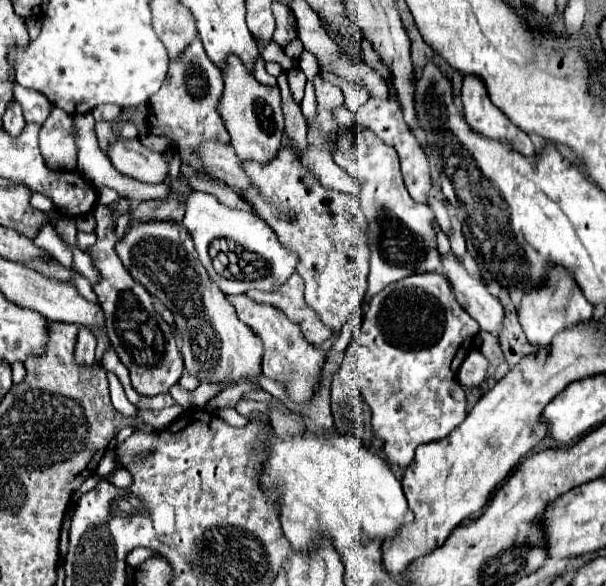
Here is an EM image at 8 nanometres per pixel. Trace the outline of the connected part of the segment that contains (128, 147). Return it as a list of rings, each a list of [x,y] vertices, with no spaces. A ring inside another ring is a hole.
[[[120,140],[120,142],[116,142],[114,146],[108,148],[108,158],[110,158],[110,162],[114,164],[114,168],[118,172],[122,172],[124,176],[130,176],[134,180],[140,180],[144,184],[160,184],[168,178],[166,156],[162,152],[154,152],[154,150],[146,148],[138,140]]]

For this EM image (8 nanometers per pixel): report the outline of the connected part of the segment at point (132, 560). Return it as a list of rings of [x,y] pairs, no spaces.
[[[134,548],[128,556],[126,556],[126,562],[128,566],[140,566],[144,560],[148,560],[150,556],[156,556],[156,552],[152,552],[150,548]]]

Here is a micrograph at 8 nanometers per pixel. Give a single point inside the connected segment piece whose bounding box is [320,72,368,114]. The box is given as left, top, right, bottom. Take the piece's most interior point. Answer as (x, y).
(355, 95)

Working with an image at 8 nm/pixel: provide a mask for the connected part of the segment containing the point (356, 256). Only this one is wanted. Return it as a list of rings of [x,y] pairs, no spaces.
[[[286,144],[278,150],[270,164],[258,164],[254,160],[242,160],[242,170],[250,176],[250,188],[242,190],[242,198],[248,206],[262,218],[274,232],[278,232],[278,240],[292,252],[298,254],[298,274],[306,282],[306,302],[312,310],[318,312],[320,320],[332,330],[340,330],[354,308],[362,302],[366,294],[366,278],[370,270],[370,248],[366,240],[366,216],[358,208],[358,198],[352,194],[344,194],[338,190],[324,188],[310,170],[300,162],[294,146]]]

